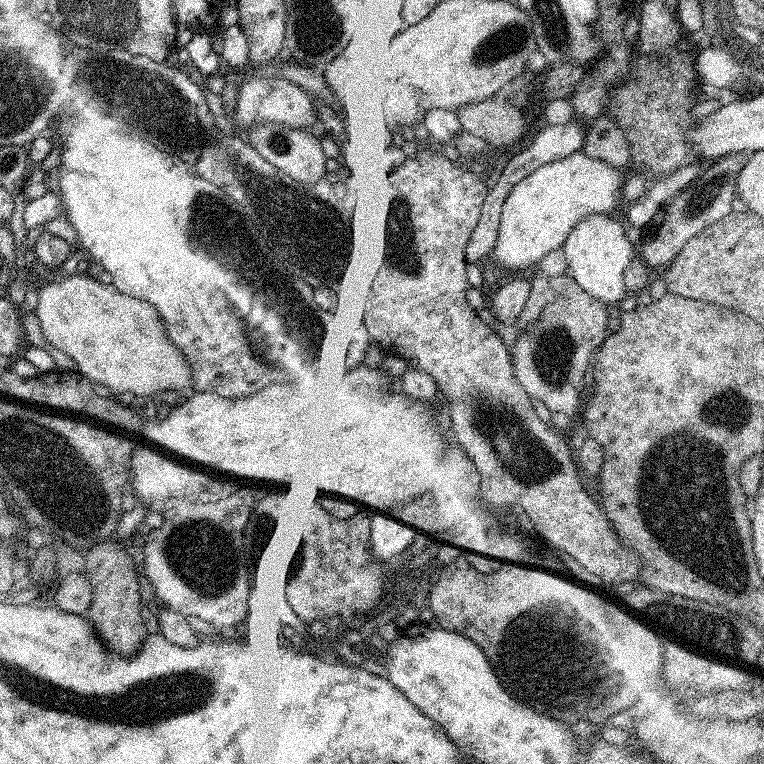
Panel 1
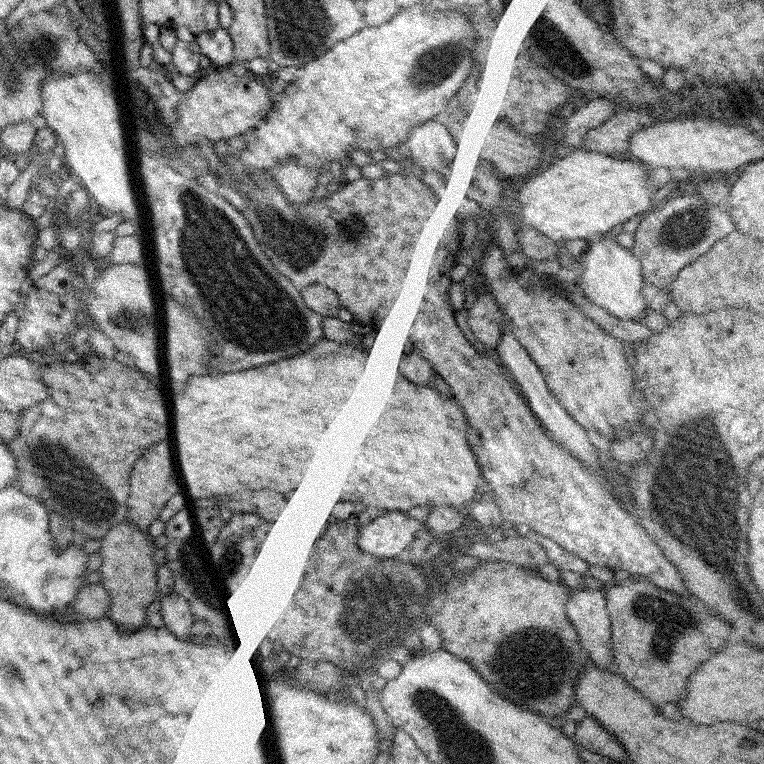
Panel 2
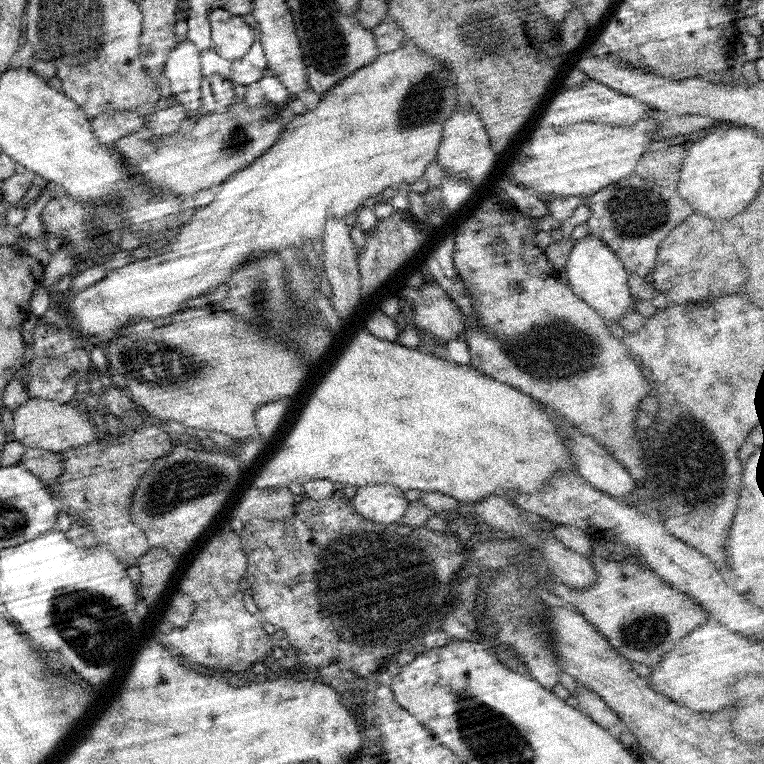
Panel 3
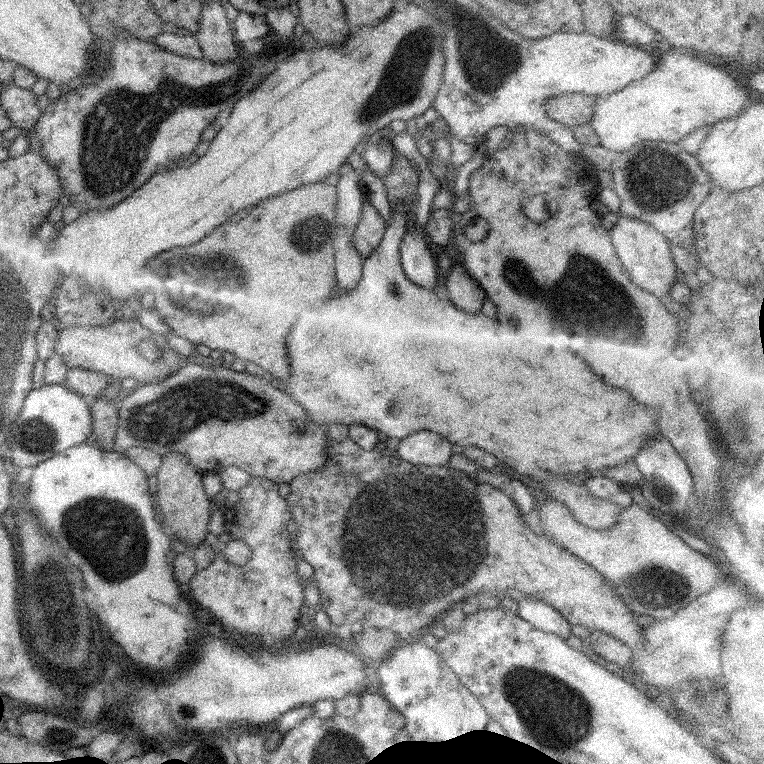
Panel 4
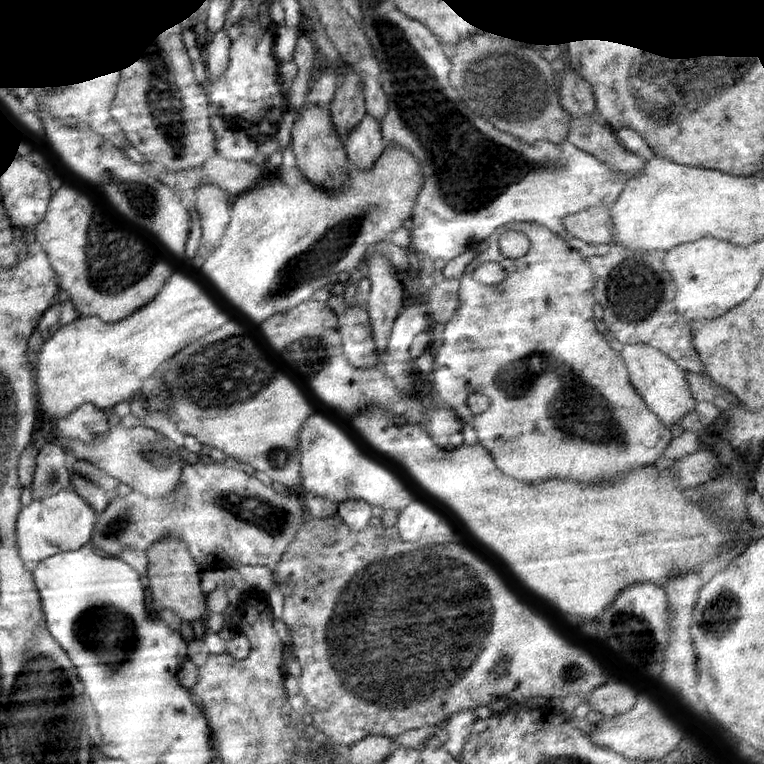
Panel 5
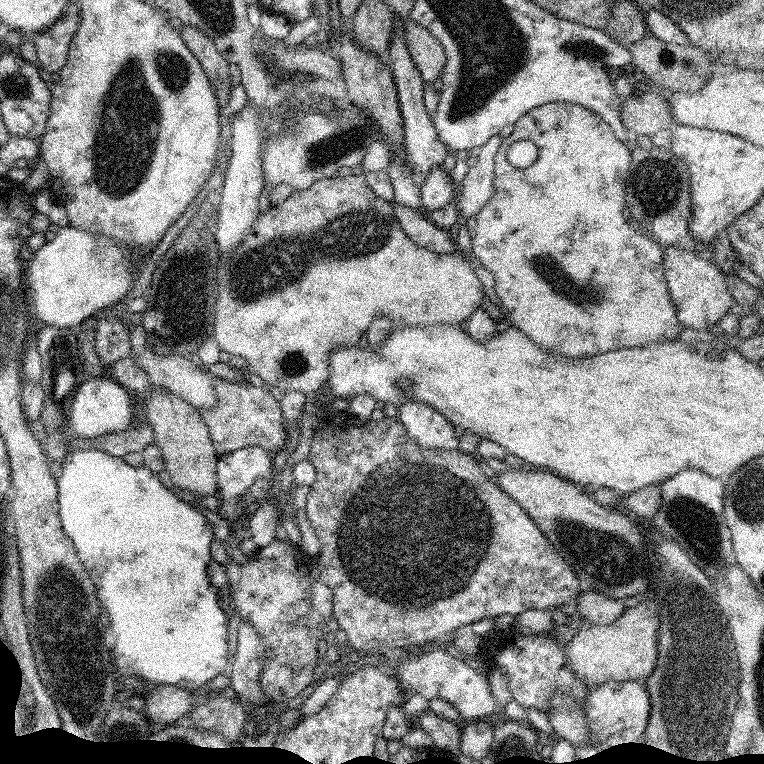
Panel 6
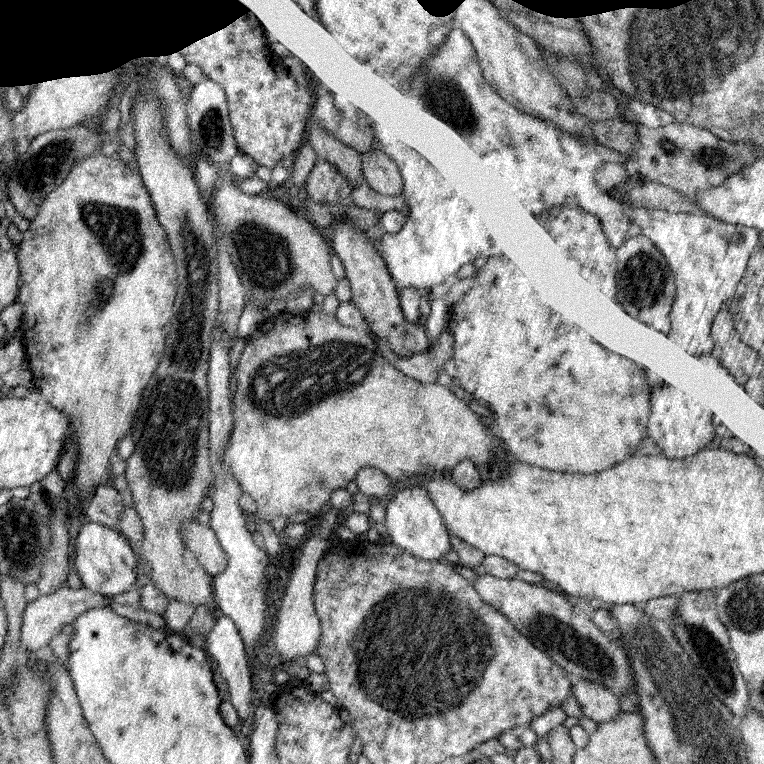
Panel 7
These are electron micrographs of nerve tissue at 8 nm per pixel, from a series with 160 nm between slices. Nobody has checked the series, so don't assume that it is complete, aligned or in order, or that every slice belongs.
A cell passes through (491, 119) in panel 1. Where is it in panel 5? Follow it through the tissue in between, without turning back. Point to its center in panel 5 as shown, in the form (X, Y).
(596, 225)

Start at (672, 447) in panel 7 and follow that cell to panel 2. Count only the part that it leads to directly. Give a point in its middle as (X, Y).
(614, 280)

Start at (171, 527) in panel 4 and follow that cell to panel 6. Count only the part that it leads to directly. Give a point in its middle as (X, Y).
(189, 456)

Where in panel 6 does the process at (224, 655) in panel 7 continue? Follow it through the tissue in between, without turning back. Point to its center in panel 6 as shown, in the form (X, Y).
(235, 472)

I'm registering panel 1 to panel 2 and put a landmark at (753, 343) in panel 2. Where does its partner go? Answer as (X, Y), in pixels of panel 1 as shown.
(740, 341)

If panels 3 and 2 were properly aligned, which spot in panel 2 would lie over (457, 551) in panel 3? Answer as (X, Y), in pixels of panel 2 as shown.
(461, 572)

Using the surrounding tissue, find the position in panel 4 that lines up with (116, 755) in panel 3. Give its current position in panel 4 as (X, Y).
(158, 703)

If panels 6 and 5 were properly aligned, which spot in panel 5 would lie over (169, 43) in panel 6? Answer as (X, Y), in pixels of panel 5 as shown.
(127, 172)

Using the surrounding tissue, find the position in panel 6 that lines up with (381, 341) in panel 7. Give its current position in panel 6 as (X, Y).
(404, 211)

